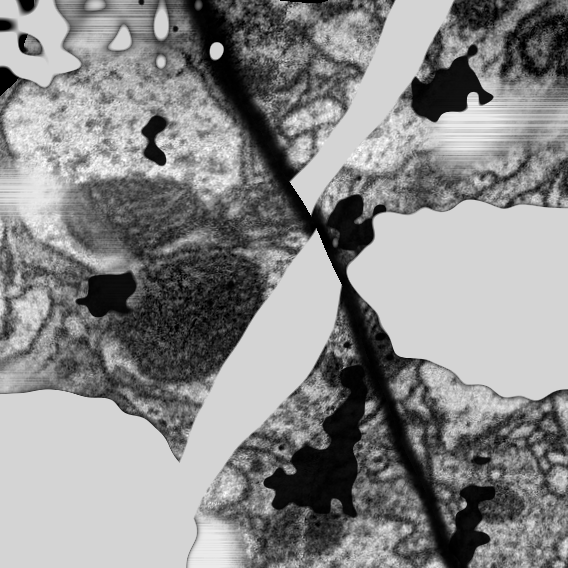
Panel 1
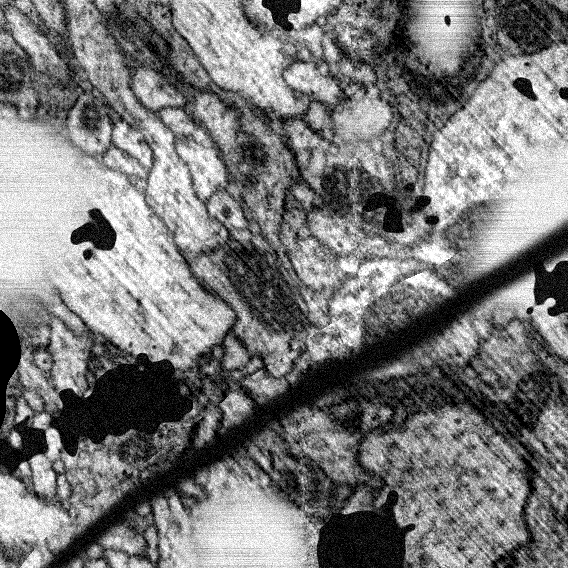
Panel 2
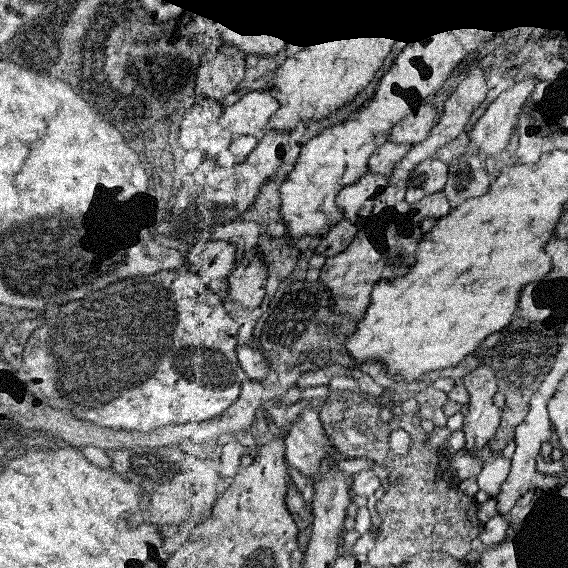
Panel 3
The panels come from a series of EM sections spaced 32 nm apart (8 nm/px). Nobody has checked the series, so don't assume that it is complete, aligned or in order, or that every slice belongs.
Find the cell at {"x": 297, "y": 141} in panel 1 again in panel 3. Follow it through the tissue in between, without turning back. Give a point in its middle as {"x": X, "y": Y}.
{"x": 242, "y": 148}

